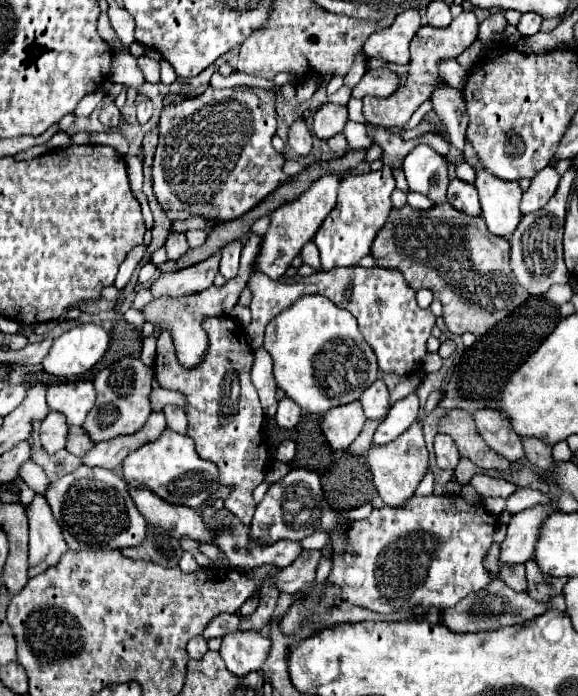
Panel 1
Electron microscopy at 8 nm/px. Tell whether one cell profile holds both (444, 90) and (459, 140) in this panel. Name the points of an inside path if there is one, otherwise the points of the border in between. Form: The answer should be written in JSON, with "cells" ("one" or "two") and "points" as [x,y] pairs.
{"cells":"one","points":[[450,116]]}

